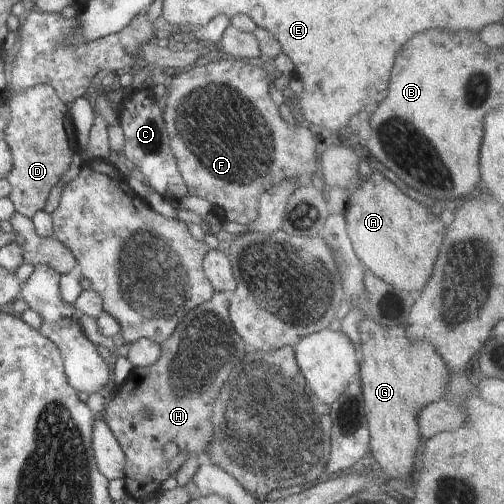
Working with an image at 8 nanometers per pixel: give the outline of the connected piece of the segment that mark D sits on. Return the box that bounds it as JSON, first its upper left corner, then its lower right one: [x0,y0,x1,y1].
[4,84,77,218]

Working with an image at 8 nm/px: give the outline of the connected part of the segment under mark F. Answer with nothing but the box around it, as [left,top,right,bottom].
[162,57,319,225]

